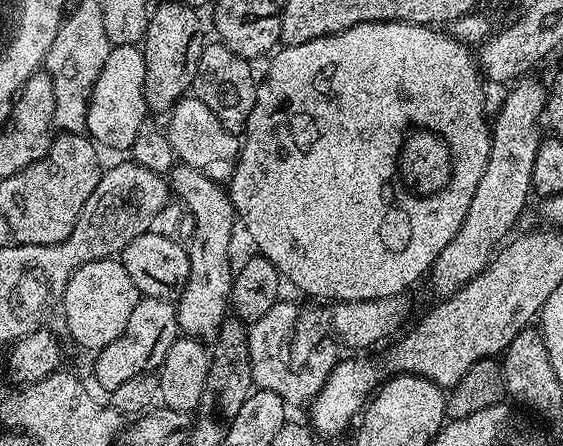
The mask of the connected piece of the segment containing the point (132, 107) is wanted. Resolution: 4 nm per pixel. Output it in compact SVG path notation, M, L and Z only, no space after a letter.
M113 45L108 54L106 64L100 69L100 75L92 83L92 89L86 98L87 137L101 147L109 146L112 150L127 151L134 144L134 136L146 124L144 117L149 117L150 111L144 99L144 80L146 66L144 52L139 45Z

